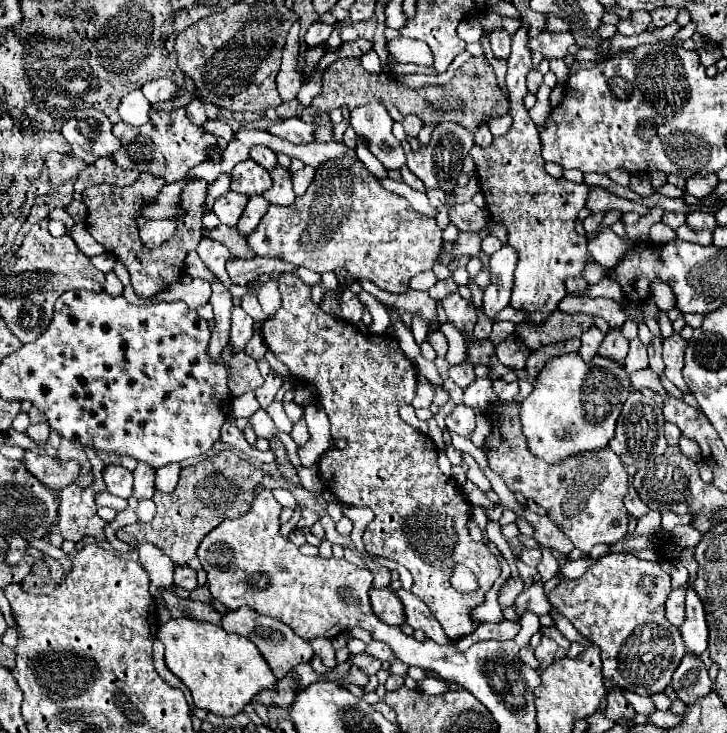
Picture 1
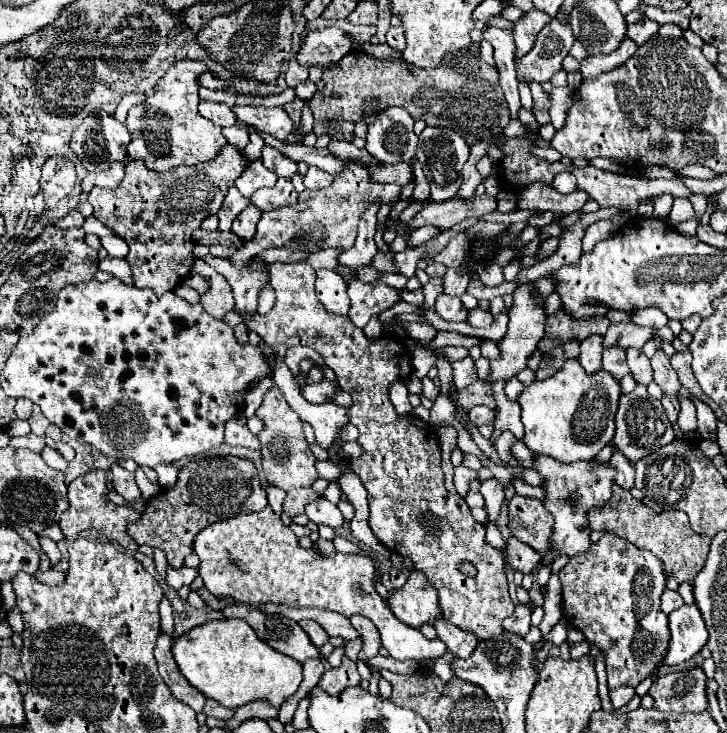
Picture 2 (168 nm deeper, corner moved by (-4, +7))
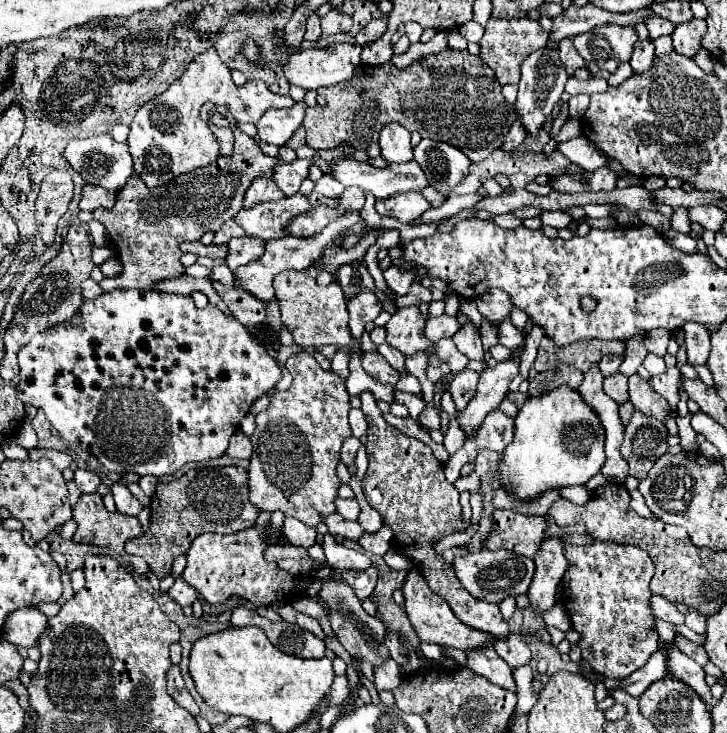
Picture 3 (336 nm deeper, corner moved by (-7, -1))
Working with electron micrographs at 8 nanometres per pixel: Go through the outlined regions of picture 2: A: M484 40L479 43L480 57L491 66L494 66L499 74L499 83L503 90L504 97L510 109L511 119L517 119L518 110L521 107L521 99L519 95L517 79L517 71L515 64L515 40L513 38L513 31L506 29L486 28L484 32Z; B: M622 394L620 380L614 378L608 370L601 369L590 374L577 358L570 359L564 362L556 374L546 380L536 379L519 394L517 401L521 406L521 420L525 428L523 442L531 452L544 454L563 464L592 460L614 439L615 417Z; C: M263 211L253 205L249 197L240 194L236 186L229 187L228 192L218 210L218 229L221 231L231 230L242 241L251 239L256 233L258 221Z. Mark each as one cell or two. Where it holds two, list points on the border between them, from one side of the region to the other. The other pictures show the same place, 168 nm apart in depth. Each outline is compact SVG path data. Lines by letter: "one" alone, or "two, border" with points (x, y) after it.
A: two, border (484, 40), (493, 48), (492, 54), (495, 67)
B: one
C: two, border (250, 202), (233, 220), (231, 229)

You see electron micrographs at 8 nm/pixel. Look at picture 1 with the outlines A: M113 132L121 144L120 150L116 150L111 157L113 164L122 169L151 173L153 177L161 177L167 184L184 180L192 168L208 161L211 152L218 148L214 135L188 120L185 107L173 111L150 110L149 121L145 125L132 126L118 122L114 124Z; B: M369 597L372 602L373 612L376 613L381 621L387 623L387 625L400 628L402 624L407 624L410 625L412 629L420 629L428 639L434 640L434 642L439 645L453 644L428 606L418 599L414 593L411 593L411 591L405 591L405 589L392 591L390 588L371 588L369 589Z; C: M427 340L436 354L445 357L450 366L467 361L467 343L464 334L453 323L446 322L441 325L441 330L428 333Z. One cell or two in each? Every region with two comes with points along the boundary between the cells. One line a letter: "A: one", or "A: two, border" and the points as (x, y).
A: one
B: two, border (395, 591), (395, 594), (403, 604), (406, 623)
C: two, border (441, 328), (448, 345), (445, 356)

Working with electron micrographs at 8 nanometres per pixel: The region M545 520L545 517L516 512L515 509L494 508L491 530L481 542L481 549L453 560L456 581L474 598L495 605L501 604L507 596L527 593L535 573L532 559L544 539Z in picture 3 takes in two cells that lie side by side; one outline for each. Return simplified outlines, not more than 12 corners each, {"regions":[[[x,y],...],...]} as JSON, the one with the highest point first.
{"regions":[[[494,508],[485,550],[533,559],[546,518]],[[509,550],[457,556],[468,594],[501,604],[527,593],[531,558]]]}

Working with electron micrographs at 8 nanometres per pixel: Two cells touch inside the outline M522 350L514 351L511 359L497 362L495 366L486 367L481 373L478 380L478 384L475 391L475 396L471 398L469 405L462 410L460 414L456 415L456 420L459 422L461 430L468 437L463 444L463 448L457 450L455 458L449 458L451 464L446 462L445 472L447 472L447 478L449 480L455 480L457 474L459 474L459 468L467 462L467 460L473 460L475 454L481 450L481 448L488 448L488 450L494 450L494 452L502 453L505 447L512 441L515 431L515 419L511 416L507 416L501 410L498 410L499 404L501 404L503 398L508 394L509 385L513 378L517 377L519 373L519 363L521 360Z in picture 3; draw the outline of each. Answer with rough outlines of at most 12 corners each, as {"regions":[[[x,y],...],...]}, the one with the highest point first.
{"regions":[[[522,350],[480,373],[475,396],[456,415],[466,437],[499,408],[519,373]],[[492,410],[476,435],[446,462],[449,480],[481,448],[502,453],[512,441],[515,419]]]}

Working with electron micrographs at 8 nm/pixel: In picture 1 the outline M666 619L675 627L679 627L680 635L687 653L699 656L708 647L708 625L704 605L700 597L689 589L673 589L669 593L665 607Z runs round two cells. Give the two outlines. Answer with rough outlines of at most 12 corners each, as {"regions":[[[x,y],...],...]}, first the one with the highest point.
{"regions":[[[693,586],[685,590],[679,630],[687,653],[708,647],[704,605]],[[673,589],[665,607],[675,627],[685,620],[685,590]]]}

